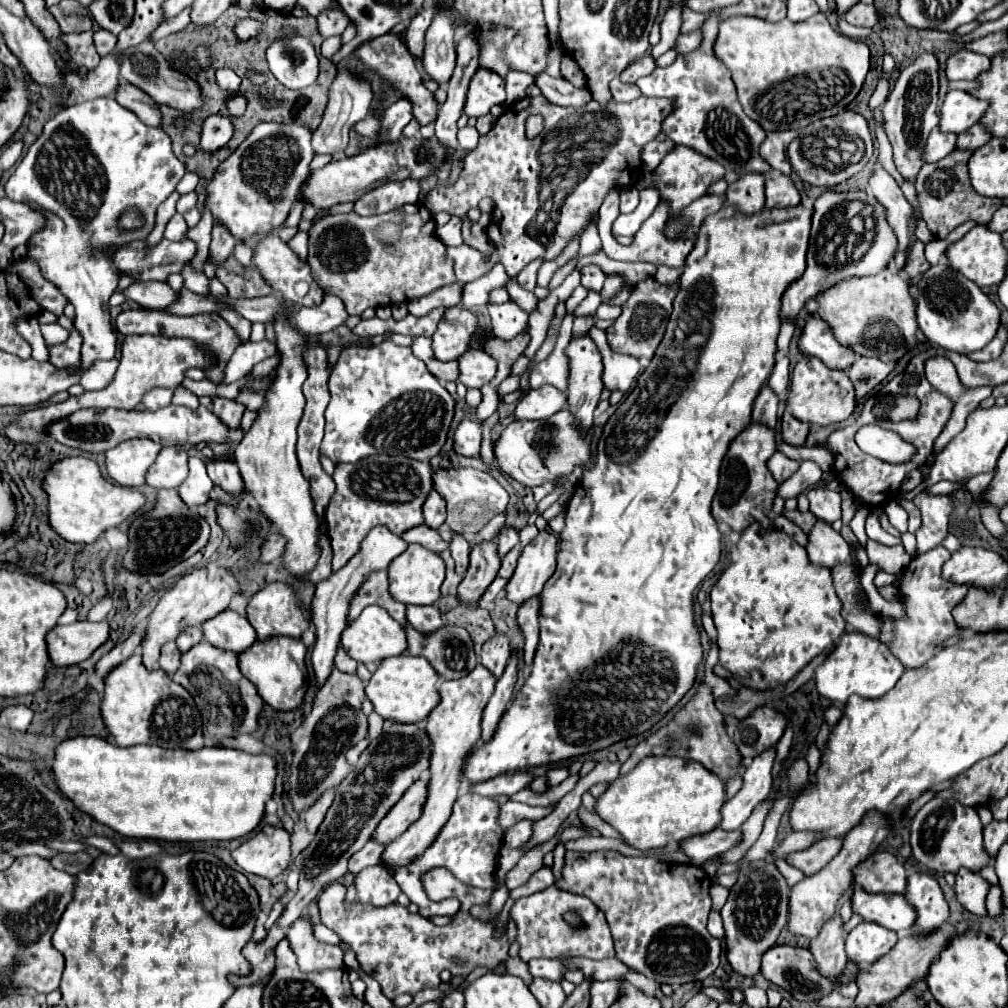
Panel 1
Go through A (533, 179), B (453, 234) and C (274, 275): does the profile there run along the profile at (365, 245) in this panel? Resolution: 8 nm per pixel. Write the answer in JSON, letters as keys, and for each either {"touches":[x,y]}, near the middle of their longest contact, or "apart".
{"A":{"touches":[452,262]},"B":{"touches":[438,237]},"C":{"touches":[313,278]}}

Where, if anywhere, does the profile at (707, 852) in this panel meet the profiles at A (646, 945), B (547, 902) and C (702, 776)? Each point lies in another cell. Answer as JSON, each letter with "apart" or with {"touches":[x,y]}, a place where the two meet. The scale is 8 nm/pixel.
{"A":{"touches":[696,864]},"B":"apart","C":{"touches":[699,834]}}

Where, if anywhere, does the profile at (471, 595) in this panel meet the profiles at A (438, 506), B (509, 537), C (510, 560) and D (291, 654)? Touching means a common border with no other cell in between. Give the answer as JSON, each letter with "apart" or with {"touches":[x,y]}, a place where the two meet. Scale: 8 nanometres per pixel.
{"A":"apart","B":{"touches":[497,550]},"C":{"touches":[499,566]},"D":"apart"}

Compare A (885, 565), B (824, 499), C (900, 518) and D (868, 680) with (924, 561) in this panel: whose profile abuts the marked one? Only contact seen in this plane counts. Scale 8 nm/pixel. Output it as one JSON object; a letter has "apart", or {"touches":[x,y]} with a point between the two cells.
{"A":{"touches":[907,566]},"B":"apart","C":"apart","D":{"touches":[892,652]}}

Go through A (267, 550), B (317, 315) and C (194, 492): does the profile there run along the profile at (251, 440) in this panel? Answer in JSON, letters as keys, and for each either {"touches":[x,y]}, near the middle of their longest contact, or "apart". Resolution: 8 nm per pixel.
{"A":{"touches":[284,540]},"B":{"touches":[294,328]},"C":"apart"}

